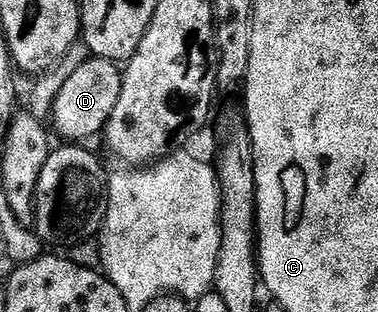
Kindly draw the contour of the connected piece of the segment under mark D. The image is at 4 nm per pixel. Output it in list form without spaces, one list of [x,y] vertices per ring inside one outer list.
[[[82,59],[76,70],[69,73],[67,82],[63,82],[63,90],[59,90],[52,97],[52,131],[57,131],[65,142],[89,142],[85,140],[92,136],[100,137],[115,110],[115,102],[119,102],[122,75],[122,69],[114,61]]]

